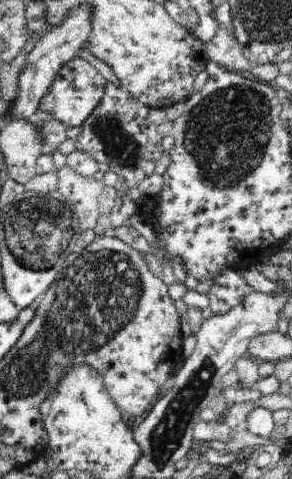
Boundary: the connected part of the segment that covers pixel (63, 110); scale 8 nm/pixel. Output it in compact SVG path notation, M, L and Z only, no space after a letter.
M79 54L73 58L57 73L55 80L49 85L49 91L39 99L37 110L51 114L53 120L68 126L80 127L81 123L89 117L89 113L97 107L97 103L101 101L108 81Z

